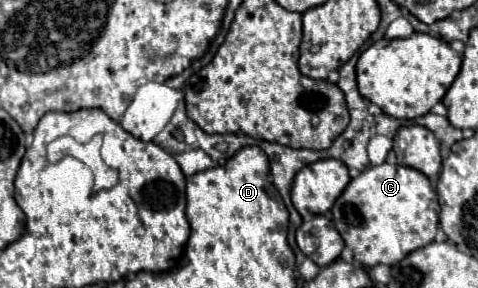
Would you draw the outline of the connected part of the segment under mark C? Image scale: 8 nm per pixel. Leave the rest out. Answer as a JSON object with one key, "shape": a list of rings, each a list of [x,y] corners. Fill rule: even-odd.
{"shape":[[[371,166],[353,178],[331,208],[333,224],[363,266],[401,262],[409,252],[433,242],[439,224],[437,192],[429,178],[409,166]]]}

